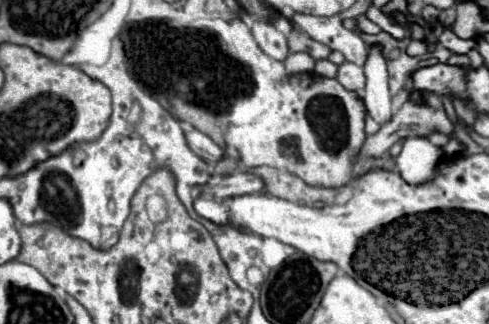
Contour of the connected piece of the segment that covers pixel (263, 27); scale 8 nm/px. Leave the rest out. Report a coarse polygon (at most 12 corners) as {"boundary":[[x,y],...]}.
{"boundary":[[267,22],[253,24],[253,38],[273,60],[289,56],[287,38]]}

